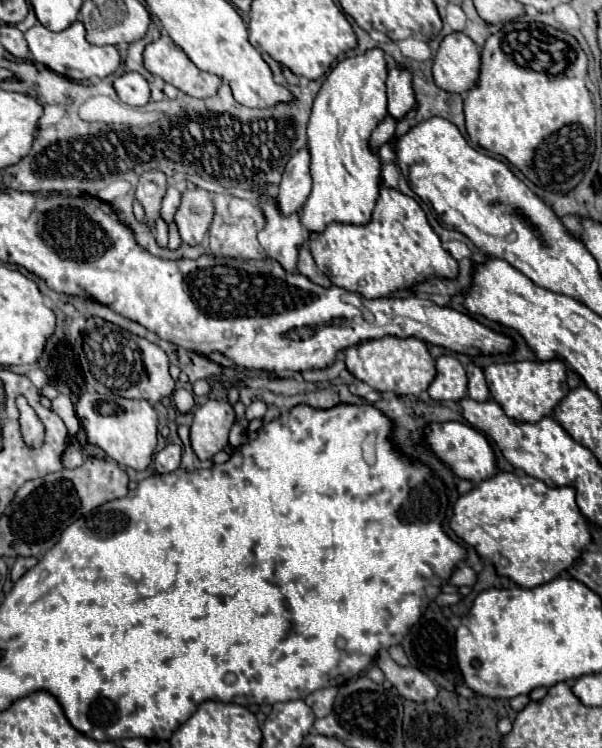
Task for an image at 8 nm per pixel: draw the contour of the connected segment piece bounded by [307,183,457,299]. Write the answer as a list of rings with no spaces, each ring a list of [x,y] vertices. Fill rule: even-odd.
[[[383,183],[379,189],[379,201],[367,225],[335,223],[327,225],[323,233],[309,233],[307,247],[331,283],[347,291],[361,293],[367,299],[375,299],[387,297],[399,289],[407,289],[425,277],[457,277],[455,257],[451,273],[451,253],[443,249],[441,239],[431,229],[419,203]]]

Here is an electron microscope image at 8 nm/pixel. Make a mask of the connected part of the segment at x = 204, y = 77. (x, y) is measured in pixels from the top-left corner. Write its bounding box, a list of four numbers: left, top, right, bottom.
[143,35,221,97]

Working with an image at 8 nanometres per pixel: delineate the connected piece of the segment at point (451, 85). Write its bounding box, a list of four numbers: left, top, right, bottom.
[433,31,479,93]

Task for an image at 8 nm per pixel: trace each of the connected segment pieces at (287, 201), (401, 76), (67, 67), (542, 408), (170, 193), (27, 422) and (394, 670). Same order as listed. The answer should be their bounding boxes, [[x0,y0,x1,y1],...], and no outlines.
[[277,149,311,215],[387,65,415,119],[25,21,121,81],[485,359,569,421],[161,185,181,223],[17,397,43,447],[375,651,437,703]]

